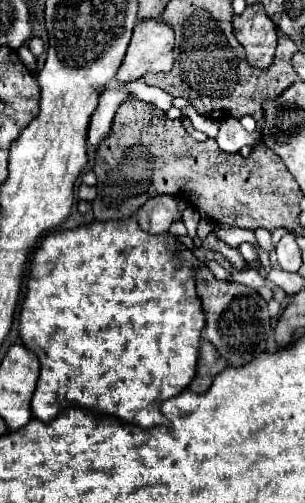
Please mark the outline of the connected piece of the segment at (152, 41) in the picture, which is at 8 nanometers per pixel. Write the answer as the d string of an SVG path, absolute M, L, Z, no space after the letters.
M160 18L138 22L114 80L132 82L146 72L168 72L174 64L172 50L174 32Z

